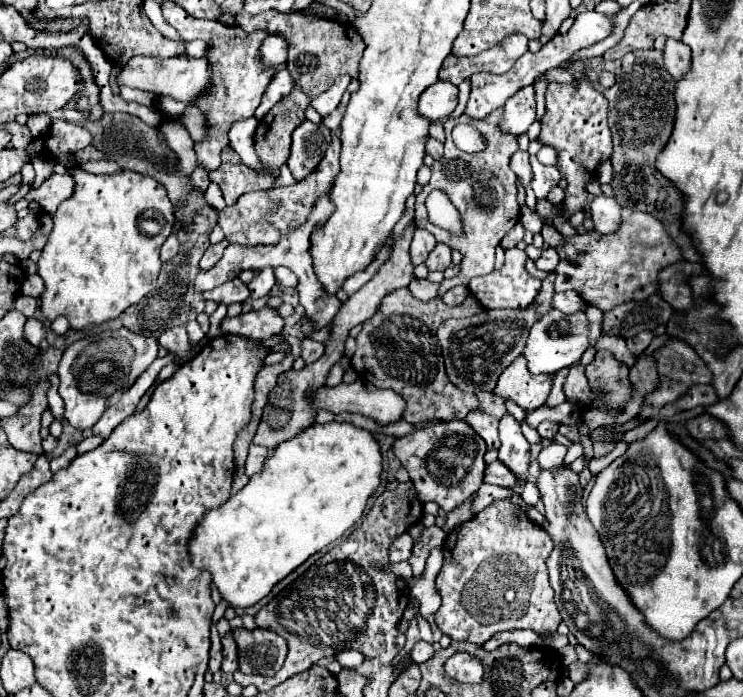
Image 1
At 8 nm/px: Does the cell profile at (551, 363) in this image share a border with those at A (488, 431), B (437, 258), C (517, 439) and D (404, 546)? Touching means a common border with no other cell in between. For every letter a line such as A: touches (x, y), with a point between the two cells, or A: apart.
A: apart
B: apart
C: apart
D: apart

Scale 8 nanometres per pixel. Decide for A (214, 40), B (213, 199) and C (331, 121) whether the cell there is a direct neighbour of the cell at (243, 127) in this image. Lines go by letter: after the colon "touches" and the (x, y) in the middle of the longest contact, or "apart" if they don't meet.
A: touches (239, 120)
B: apart
C: apart

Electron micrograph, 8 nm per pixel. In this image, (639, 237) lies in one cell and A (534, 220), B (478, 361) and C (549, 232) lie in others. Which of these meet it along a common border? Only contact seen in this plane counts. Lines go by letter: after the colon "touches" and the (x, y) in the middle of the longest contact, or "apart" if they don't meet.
A: apart
B: touches (553, 281)
C: touches (561, 244)

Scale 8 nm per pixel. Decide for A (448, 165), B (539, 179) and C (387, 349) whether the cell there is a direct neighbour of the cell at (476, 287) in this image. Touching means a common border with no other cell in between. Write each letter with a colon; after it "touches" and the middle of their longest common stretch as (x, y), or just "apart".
A: touches (479, 275)
B: apart
C: touches (477, 300)

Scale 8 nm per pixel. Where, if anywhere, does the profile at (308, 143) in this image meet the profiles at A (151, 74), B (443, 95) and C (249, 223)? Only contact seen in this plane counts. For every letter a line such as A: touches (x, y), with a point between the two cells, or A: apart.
A: apart
B: apart
C: touches (320, 160)

